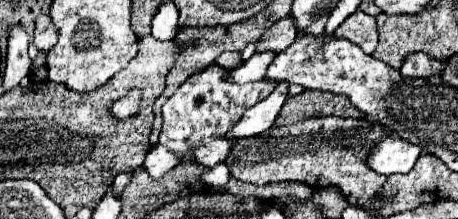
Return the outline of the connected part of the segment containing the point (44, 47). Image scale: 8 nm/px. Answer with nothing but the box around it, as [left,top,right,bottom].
[33,16,57,52]

